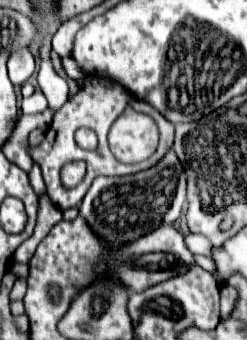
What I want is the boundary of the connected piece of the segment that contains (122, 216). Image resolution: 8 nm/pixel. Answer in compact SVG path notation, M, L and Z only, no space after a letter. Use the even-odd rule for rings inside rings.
M166 153L166 157L148 171L124 177L96 177L86 197L80 203L80 215L88 219L88 225L100 233L106 241L130 241L136 239L160 223L174 223L186 203L186 175L178 157Z

